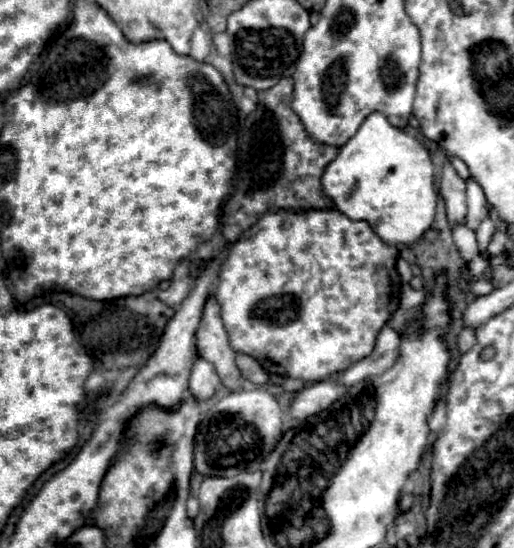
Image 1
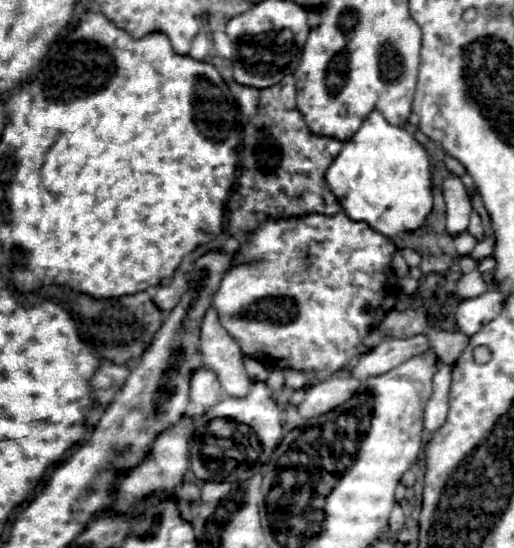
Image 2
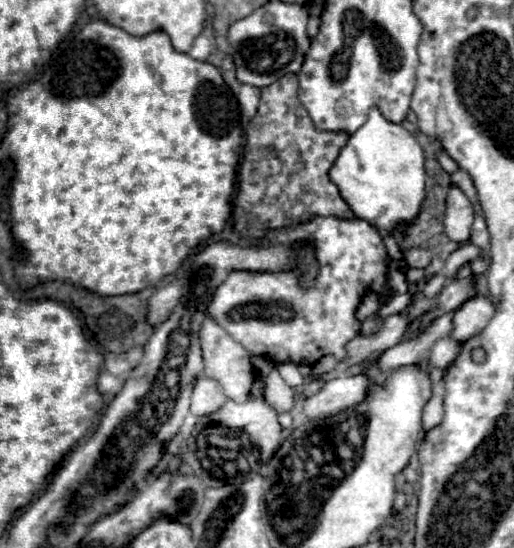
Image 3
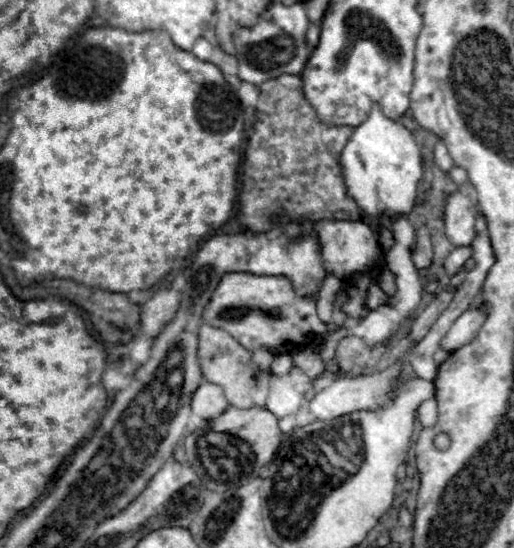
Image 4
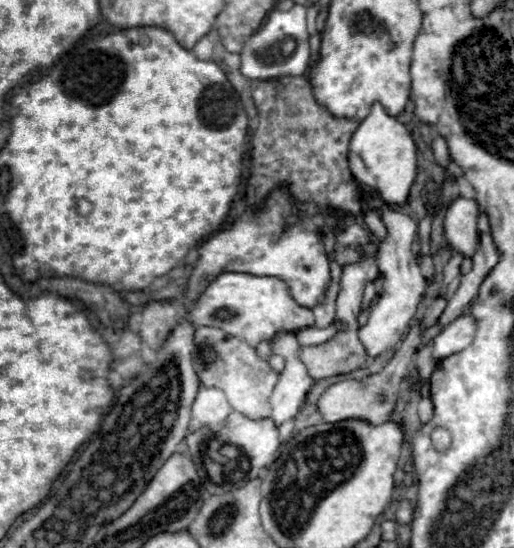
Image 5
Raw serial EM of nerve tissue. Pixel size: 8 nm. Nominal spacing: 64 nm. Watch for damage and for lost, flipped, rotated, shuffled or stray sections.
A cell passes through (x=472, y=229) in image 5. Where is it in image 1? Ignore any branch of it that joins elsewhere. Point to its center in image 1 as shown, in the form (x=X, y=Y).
(x=453, y=188)

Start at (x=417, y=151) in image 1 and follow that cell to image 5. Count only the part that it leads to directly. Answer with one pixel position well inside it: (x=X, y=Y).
(x=382, y=155)

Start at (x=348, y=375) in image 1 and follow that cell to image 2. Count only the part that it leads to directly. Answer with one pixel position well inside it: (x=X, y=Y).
(x=390, y=353)

